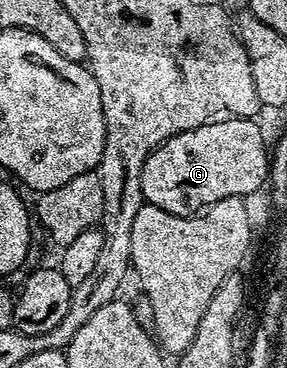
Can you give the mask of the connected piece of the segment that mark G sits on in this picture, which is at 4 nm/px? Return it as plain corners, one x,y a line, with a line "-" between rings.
221,118
211,124
203,124
194,130
172,136
160,144
146,158
142,166
142,194
145,201
175,216
191,216
201,211
200,204
211,206
231,196
246,197
251,192
259,193
264,183
270,180
270,148
252,118

